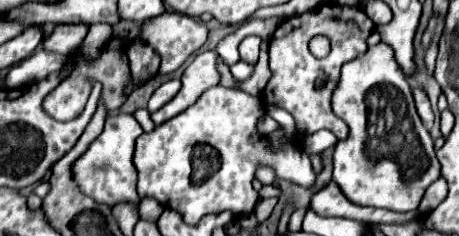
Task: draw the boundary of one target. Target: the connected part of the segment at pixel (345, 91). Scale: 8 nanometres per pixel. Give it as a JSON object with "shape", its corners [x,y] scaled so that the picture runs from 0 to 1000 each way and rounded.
{"shape":[[[828,174],[824,191],[802,199],[793,233],[758,258],[745,284],[741,352],[723,403],[723,462],[763,538],[758,589],[736,597],[728,631],[728,767],[741,809],[776,869],[837,877],[867,903],[911,886],[911,860],[919,852],[937,775],[959,750],[959,691],[946,648],[941,581],[902,462],[885,309],[863,267],[850,191]]]}

